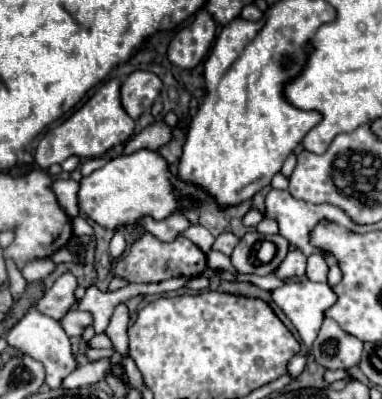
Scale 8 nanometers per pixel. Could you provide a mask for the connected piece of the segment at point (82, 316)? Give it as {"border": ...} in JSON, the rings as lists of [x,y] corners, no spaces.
{"border":[[[69,310],[69,314],[65,314],[65,318],[61,320],[61,326],[69,336],[81,336],[83,330],[91,324],[93,324],[93,314],[83,310]]]}

